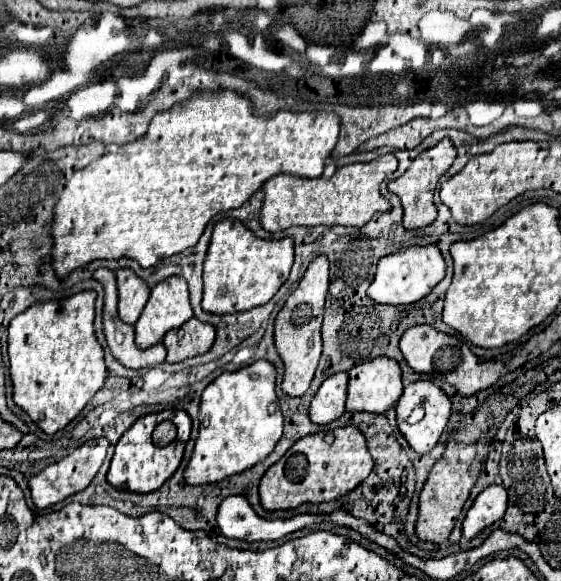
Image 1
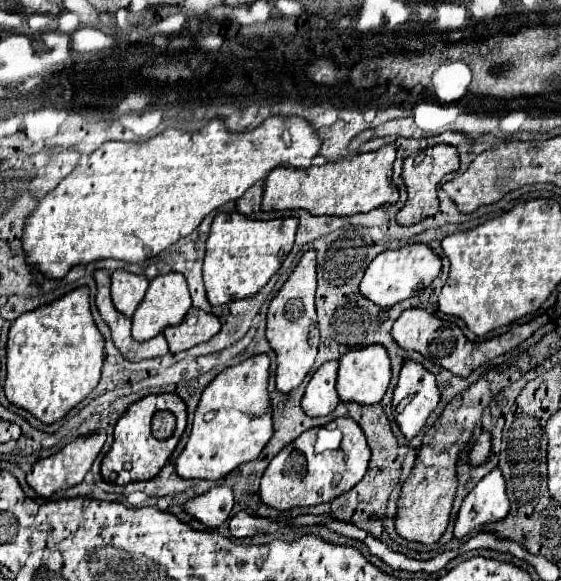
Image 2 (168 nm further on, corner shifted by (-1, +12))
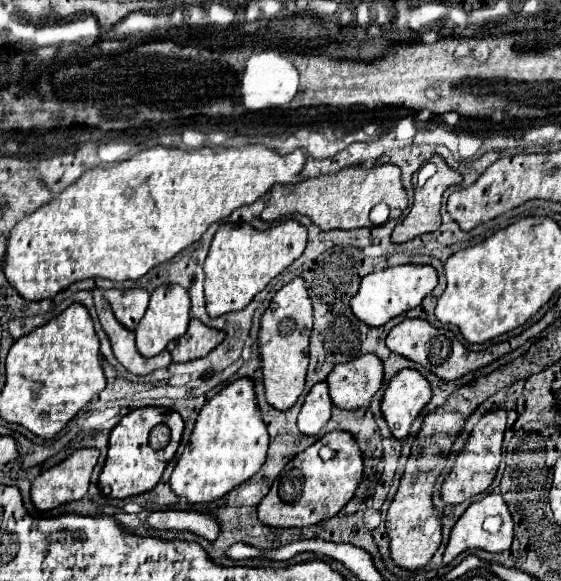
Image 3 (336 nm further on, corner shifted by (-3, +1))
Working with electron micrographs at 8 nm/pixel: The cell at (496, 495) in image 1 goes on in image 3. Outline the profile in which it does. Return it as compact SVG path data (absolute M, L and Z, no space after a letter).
M488 493L480 501L472 503L452 527L450 541L444 551L444 565L468 549L486 549L490 553L500 553L506 551L510 545L512 545L512 515L500 493Z

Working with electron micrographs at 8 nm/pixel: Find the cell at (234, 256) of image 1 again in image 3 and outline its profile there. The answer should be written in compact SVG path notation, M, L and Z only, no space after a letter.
M286 219L268 231L256 231L248 223L222 223L212 239L210 253L204 263L206 273L206 311L210 317L220 317L230 311L244 309L256 293L260 293L278 273L282 273L306 247L306 229Z

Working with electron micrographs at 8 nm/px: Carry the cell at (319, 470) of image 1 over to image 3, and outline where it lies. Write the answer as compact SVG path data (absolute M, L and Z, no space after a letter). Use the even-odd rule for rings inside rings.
M330 431L288 461L288 465L280 471L280 475L272 483L268 495L260 501L258 517L264 525L270 527L316 525L324 519L334 517L354 497L362 479L364 479L364 459L354 435L348 431ZM324 443L338 451L338 455L332 457L328 463L322 463L318 455L318 449Z

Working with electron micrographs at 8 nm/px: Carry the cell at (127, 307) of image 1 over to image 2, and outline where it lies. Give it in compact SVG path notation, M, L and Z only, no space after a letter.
M124 270L112 272L112 302L116 310L130 318L142 302L148 284L150 280L142 274L130 274Z

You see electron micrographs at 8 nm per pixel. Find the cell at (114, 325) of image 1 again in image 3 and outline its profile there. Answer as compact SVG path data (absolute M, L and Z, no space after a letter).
M94 289L94 303L96 303L96 311L98 311L98 319L102 323L102 329L106 333L106 337L112 343L114 355L116 359L134 375L148 375L156 369L168 367L172 363L170 353L162 351L156 357L144 357L138 353L136 343L134 343L134 333L130 329L126 329L122 323L116 321L108 301L104 299L100 289Z

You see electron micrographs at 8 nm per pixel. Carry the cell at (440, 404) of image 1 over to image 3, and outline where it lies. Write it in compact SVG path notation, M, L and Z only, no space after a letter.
M402 369L392 377L382 399L382 415L398 441L408 441L412 423L418 419L420 411L428 405L430 399L430 383L420 371Z

